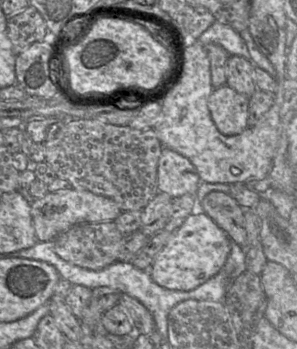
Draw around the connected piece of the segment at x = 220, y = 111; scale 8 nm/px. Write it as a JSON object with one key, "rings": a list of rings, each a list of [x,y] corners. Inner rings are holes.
{"rings":[[[229,85],[213,90],[208,107],[212,120],[222,134],[238,135],[248,127],[249,97]]]}

